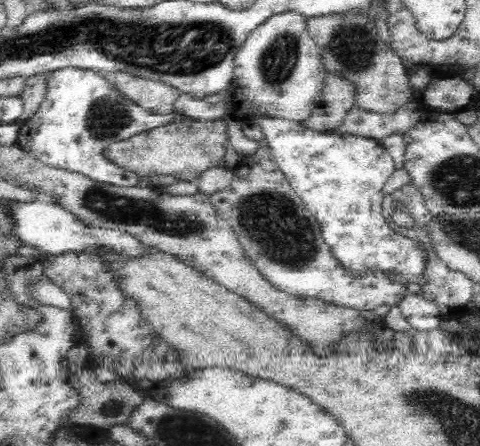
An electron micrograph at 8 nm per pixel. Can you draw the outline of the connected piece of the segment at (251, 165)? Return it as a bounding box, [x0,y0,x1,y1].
[210,142,407,311]

